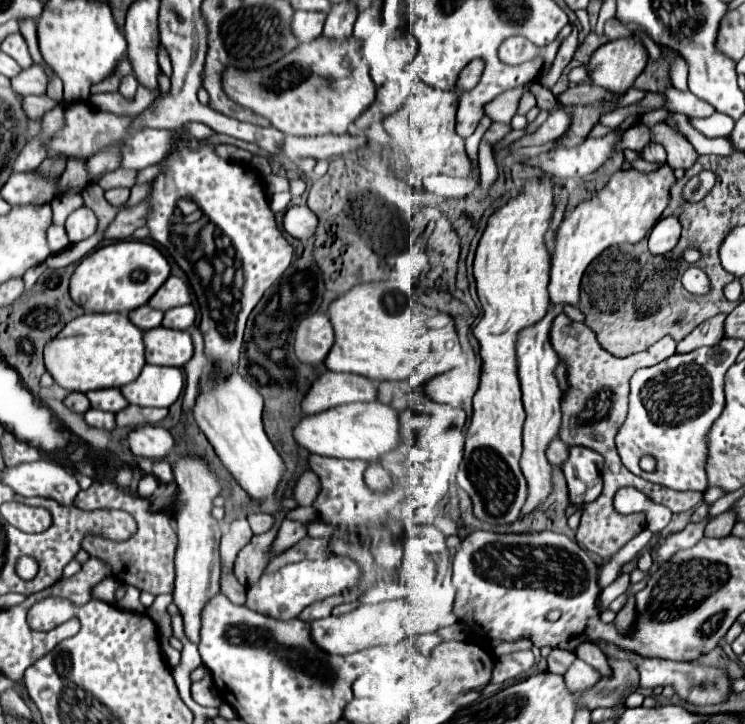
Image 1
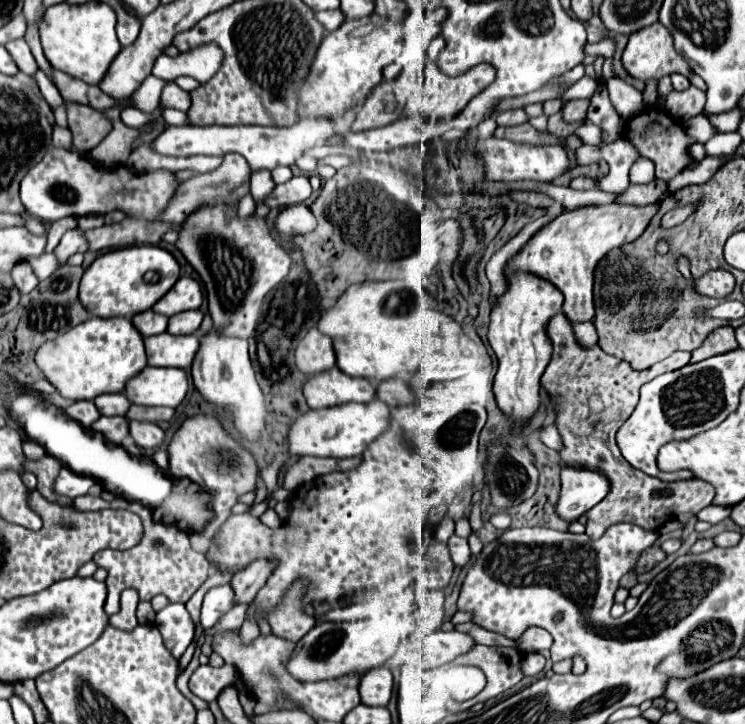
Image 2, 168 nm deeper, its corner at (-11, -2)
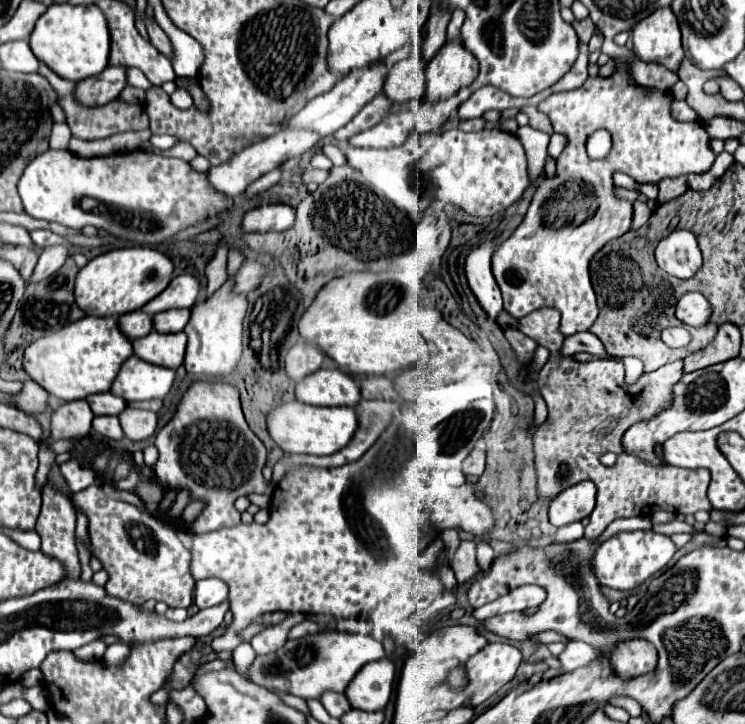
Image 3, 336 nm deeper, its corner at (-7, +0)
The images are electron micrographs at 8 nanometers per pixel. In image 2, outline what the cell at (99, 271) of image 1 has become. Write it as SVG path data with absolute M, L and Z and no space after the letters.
M129 246L101 254L83 274L79 300L89 314L99 318L131 318L149 310L179 280L177 260L159 246Z

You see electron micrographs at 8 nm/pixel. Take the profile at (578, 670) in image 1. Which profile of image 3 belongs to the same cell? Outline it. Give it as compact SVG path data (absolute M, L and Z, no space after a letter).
M567 642L567 648L559 654L559 662L565 672L587 666L595 658L595 650L585 642Z

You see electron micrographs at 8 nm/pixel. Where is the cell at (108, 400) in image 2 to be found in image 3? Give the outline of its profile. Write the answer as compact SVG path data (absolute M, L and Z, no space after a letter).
M103 392L103 394L91 394L85 398L93 410L93 414L101 416L101 414L121 414L127 408L127 402L111 392Z

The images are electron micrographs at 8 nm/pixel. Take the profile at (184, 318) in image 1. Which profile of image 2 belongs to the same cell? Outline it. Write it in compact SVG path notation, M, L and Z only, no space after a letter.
M191 310L191 312L181 312L169 318L169 326L167 332L169 334L193 334L199 330L199 324L203 320L203 314L199 310Z

